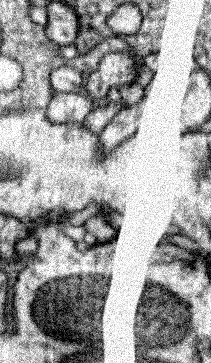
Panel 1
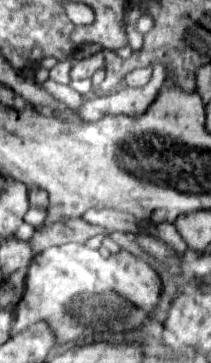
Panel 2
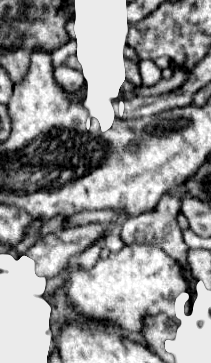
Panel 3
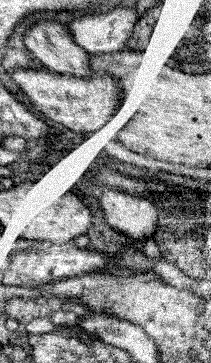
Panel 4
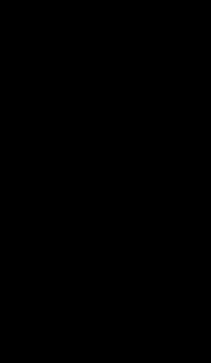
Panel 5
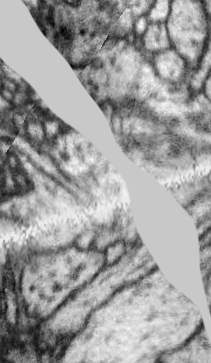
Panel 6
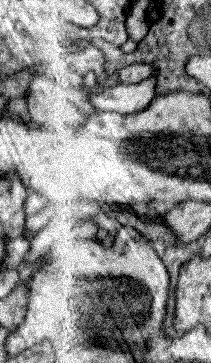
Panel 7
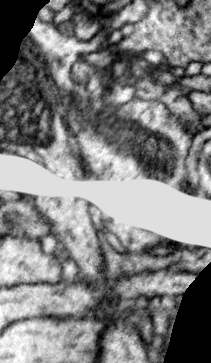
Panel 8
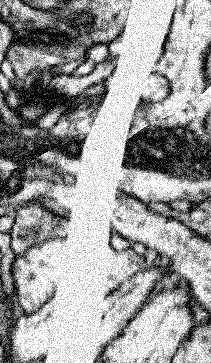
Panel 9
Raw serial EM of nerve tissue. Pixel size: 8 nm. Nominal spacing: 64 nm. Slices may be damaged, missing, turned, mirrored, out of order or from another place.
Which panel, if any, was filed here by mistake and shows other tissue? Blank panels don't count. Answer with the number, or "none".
4

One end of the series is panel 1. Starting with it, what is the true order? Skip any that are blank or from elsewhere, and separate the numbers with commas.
1, 7, 2, 3, 9, 8, 6

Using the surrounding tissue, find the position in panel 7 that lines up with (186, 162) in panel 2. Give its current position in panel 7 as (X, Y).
(189, 150)

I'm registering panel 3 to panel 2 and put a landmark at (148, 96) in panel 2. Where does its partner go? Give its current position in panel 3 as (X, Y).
(62, 96)

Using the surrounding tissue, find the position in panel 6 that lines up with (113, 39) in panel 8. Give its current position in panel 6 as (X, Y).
(8, 101)

